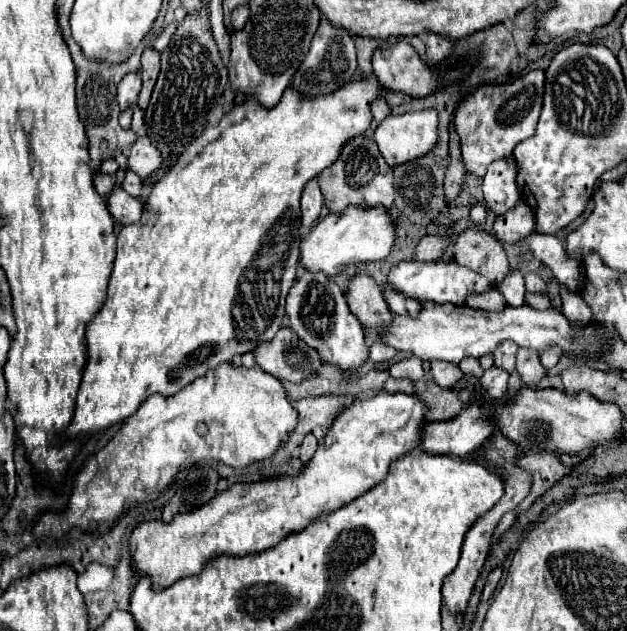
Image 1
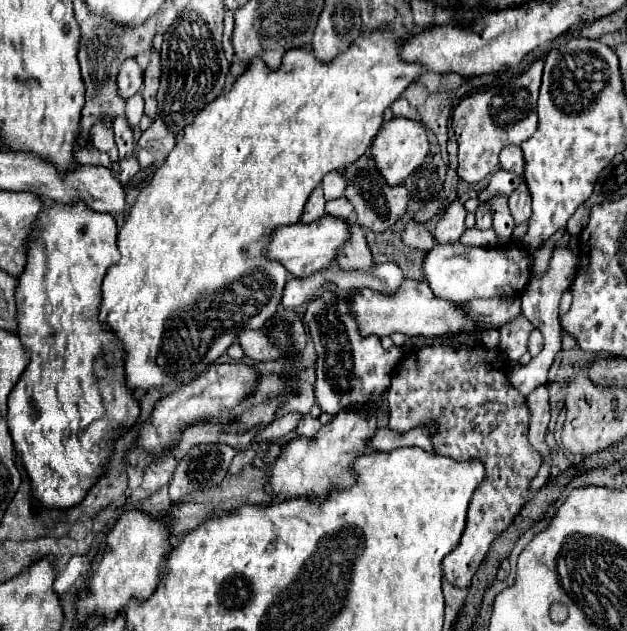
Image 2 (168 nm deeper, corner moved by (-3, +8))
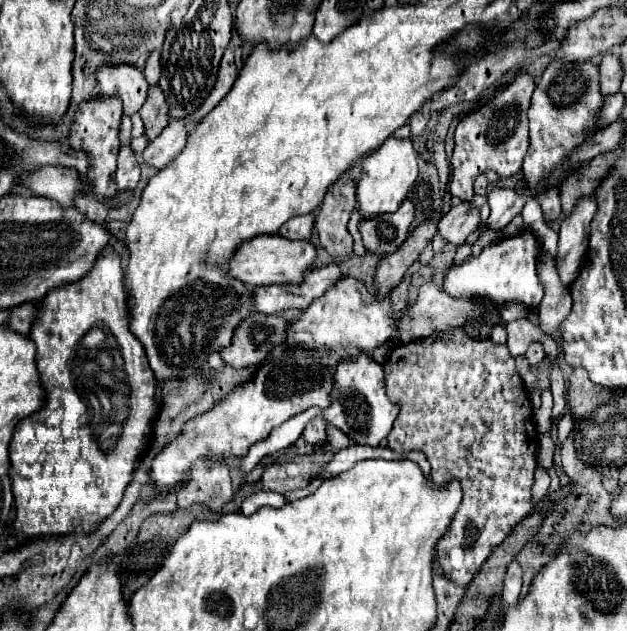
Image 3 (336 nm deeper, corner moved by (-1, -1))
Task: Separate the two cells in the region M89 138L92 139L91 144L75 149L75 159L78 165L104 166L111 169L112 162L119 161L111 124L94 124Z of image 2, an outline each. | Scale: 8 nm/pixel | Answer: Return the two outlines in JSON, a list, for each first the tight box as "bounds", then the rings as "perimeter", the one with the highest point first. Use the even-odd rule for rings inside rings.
[{"bounds":[89,124,119,162],"perimeter":[[[94,124],[93,128],[91,128],[89,138],[92,139],[91,145],[100,152],[106,152],[106,155],[110,156],[112,162],[119,161],[118,148],[114,141],[114,132],[111,124]]]},{"bounds":[75,144,112,169],"perimeter":[[[91,144],[75,149],[75,159],[78,165],[83,166],[104,166],[111,169],[112,160],[106,152],[100,152]]]}]

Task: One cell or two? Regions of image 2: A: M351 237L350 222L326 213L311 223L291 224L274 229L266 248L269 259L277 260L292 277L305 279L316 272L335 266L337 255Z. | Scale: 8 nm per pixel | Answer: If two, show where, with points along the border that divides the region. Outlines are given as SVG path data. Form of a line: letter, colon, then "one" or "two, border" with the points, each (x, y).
A: one

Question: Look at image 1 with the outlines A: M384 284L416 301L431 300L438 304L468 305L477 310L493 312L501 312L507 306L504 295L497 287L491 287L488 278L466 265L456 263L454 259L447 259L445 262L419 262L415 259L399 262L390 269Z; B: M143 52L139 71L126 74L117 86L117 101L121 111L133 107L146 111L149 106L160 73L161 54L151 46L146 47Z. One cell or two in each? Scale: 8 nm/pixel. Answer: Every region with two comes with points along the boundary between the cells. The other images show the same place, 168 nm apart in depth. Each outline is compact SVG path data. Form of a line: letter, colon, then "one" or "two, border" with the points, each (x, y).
A: two, border (491, 288), (481, 293), (473, 293), (466, 300), (467, 304)
B: two, border (139, 71), (141, 85), (136, 99), (137, 106)

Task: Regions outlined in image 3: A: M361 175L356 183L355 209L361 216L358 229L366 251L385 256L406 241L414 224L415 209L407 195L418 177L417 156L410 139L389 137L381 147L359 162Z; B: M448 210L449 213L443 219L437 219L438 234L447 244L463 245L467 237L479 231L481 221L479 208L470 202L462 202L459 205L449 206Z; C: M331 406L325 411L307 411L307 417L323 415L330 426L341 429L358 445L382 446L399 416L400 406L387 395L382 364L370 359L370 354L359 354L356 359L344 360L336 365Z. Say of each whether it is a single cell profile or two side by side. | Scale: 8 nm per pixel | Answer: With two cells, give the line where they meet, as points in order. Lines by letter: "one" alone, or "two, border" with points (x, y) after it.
A: two, border (406, 197), (392, 212), (381, 213), (361, 220)
B: one
C: one

